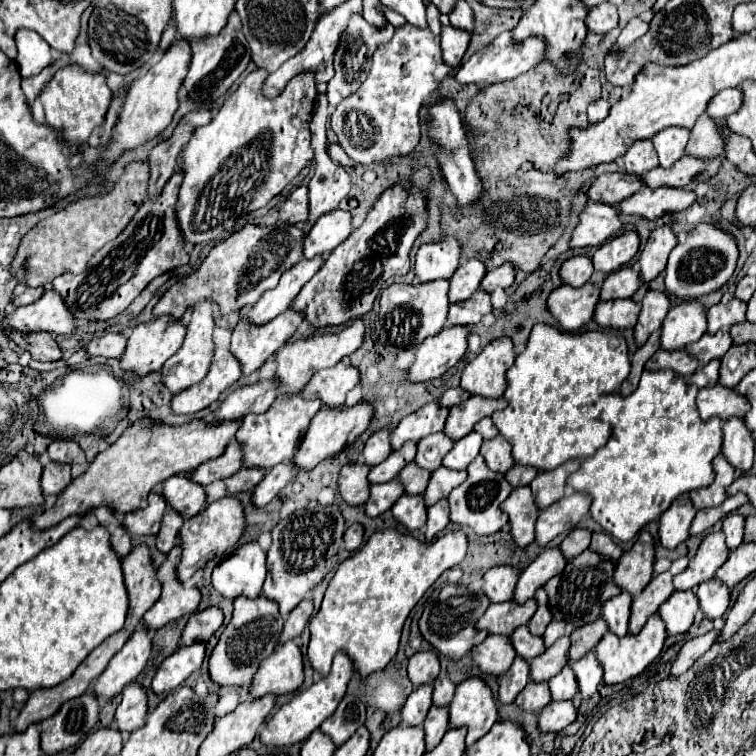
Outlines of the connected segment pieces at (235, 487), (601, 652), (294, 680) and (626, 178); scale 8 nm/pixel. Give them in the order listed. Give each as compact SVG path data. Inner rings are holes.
M245 467L241 469L239 473L235 473L233 477L225 479L227 487L229 487L229 493L235 495L239 491L251 491L255 485L259 485L259 481L263 479L265 475L265 469L259 469L259 467Z
M659 615L651 617L639 635L625 635L623 639L619 639L613 633L607 633L595 647L595 655L603 667L603 681L607 685L617 685L617 683L623 683L623 681L629 681L629 679L641 675L661 653L665 637L667 637L667 633L663 629L663 621Z
M291 641L285 645L277 645L275 653L259 665L259 673L255 673L249 695L251 699L259 699L263 695L273 693L289 695L297 691L303 683L303 655L299 647Z
M623 171L605 173L595 179L595 183L587 191L587 195L589 195L589 199L599 201L599 203L619 205L623 199L637 193L643 185L645 183L641 181L639 175L631 175L631 173L623 173Z

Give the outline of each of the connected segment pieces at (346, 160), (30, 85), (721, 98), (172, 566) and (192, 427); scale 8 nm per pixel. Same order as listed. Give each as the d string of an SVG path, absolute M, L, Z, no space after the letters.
M329 143L329 145L327 145L327 151L329 151L331 159L337 161L339 165L343 165L343 167L347 167L347 169L355 169L355 167L357 167L357 163L343 151L343 147L341 147L339 143Z
M63 53L63 57L61 57L57 63L47 65L47 69L43 69L39 75L35 75L35 77L25 77L25 79L21 81L21 89L23 89L29 105L33 105L33 101L43 93L43 87L53 79L55 73L57 73L59 69L71 65L71 63L73 63L71 57L69 57L67 53Z
M739 87L737 89L725 89L723 93L717 93L711 99L707 113L715 119L725 119L725 117L737 113L741 105L743 105L743 91Z
M181 547L169 551L167 561L159 567L157 577L163 583L163 593L159 601L145 613L143 623L149 629L161 629L169 621L175 621L183 615L191 615L199 609L201 591L197 587L183 587L177 575L177 565L181 559Z
M141 417L125 429L125 433L115 441L115 445L107 447L95 457L83 477L77 477L71 481L71 485L67 485L67 489L59 495L57 503L51 509L45 509L43 515L35 515L31 519L33 527L47 529L69 515L85 515L89 509L95 509L99 505L115 505L119 513L141 509L143 505L147 505L147 495L157 485L161 485L173 475L195 471L203 461L219 457L225 451L227 443L235 437L239 425L241 419L219 423L193 419L175 427L155 421L151 417Z

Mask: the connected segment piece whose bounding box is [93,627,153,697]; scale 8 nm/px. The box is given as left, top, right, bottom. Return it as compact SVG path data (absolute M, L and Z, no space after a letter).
M139 627L133 631L129 641L123 645L119 653L109 661L105 673L95 681L93 691L99 697L115 697L123 691L125 685L135 681L135 677L143 671L151 657L153 631L147 627Z

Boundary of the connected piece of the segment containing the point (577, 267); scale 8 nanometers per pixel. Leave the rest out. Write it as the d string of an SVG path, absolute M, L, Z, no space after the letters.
M577 255L577 257L571 257L567 259L563 265L561 265L561 271L559 271L559 277L565 285L571 285L571 287L583 287L589 277L593 273L593 263L589 257L585 255Z

